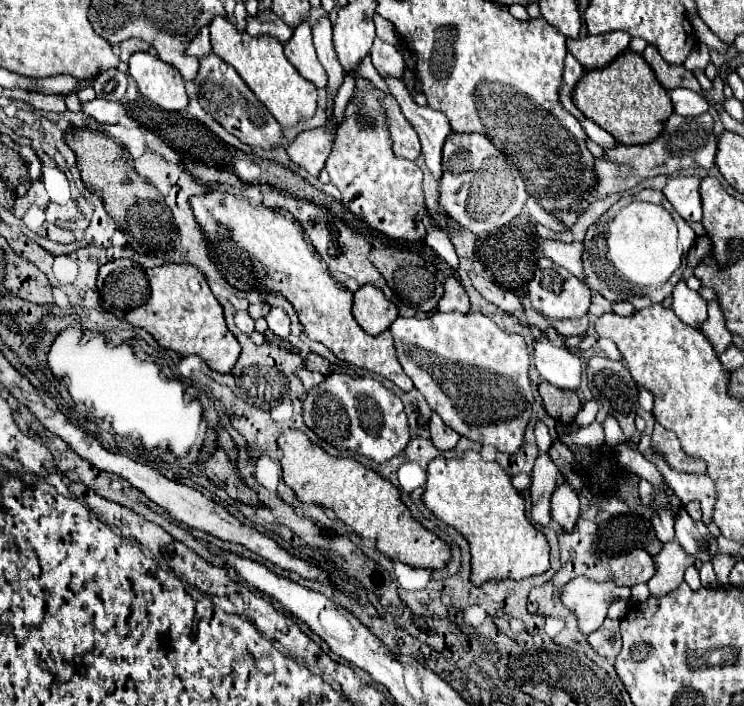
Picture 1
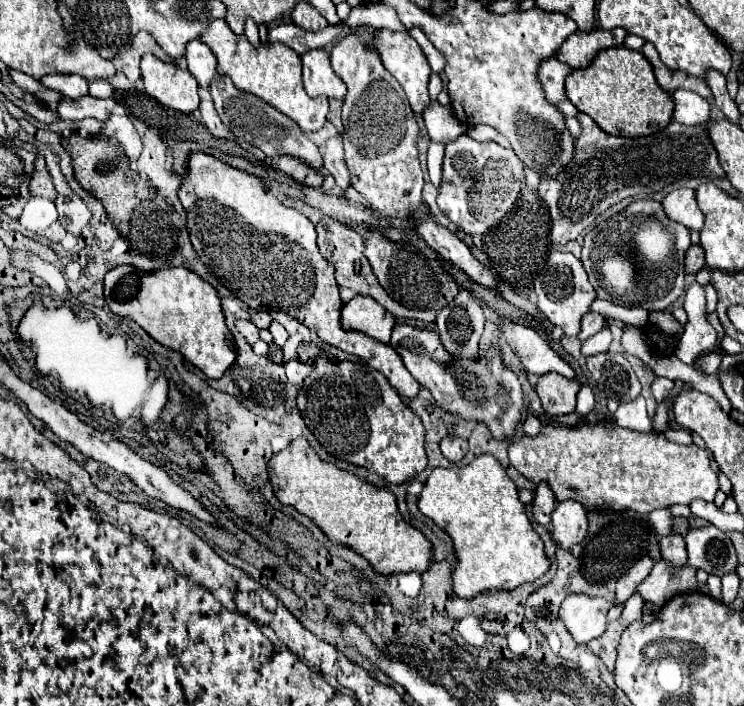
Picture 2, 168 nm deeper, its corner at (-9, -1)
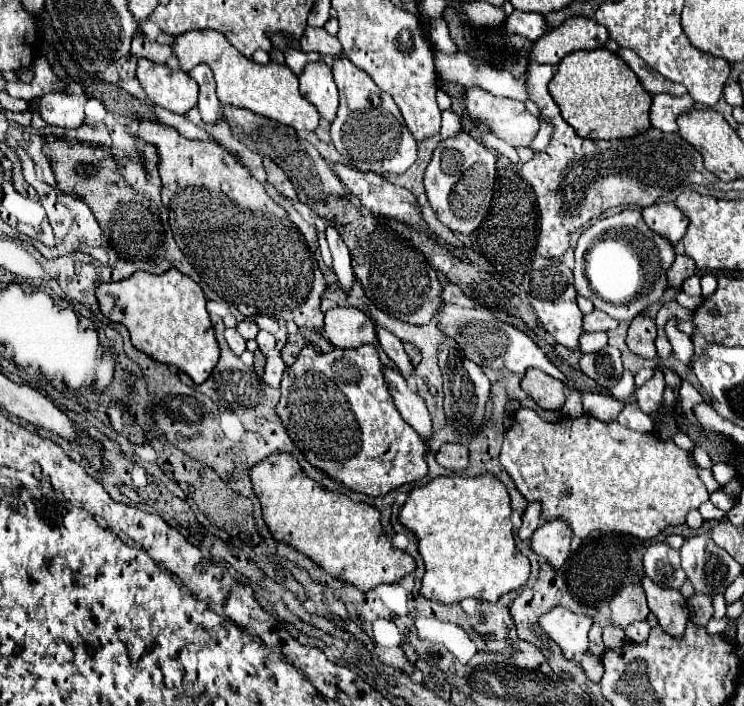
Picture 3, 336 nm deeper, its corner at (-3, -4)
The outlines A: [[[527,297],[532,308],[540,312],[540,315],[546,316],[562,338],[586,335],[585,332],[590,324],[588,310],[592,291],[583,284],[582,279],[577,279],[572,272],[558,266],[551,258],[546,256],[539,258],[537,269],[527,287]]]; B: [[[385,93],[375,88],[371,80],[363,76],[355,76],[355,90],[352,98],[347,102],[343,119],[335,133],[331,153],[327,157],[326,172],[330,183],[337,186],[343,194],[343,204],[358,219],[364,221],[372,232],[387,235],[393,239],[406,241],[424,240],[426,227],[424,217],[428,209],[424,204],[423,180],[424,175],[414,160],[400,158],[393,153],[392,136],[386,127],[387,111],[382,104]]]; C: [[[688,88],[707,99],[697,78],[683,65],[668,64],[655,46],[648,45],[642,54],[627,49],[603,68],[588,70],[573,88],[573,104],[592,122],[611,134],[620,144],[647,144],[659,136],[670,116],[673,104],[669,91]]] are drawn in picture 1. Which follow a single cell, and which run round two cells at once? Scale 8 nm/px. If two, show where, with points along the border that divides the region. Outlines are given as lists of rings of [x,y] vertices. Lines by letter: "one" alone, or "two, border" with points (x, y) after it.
A: two, border (587, 315), (559, 319), (552, 322)
B: one
C: two, border (642, 54), (642, 57), (652, 69), (655, 79), (668, 91)

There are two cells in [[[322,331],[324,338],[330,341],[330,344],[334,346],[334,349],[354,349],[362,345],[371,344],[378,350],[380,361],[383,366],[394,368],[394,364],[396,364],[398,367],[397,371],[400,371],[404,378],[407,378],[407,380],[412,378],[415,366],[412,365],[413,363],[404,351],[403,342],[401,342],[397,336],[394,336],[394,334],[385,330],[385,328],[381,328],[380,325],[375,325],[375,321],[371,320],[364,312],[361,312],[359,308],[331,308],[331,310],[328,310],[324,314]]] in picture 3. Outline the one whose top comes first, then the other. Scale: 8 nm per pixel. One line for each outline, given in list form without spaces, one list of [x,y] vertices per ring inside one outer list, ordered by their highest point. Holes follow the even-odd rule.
[[[356,307],[331,308],[324,314],[323,336],[339,349],[354,349],[371,344],[376,347],[382,365],[394,368],[394,362],[382,351],[375,333],[375,321]]]
[[[375,325],[375,333],[382,351],[397,365],[397,371],[400,371],[404,378],[410,380],[415,371],[415,366],[412,365],[413,363],[404,351],[403,342],[397,336],[385,330],[385,328],[381,328],[380,325]]]

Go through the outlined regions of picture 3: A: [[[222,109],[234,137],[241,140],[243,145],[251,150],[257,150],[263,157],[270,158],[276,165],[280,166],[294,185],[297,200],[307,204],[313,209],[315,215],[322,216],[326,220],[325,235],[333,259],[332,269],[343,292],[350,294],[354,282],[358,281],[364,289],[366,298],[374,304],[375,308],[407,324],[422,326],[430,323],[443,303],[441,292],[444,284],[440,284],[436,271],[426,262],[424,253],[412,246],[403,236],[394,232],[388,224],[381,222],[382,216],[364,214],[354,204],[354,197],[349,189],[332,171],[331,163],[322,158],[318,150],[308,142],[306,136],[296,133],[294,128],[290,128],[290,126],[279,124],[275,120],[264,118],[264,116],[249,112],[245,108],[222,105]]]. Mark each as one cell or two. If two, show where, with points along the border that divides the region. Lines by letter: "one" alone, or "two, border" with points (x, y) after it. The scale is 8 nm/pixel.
A: two, border (327, 224), (332, 223), (336, 226), (340, 239), (349, 251), (350, 264), (355, 280)

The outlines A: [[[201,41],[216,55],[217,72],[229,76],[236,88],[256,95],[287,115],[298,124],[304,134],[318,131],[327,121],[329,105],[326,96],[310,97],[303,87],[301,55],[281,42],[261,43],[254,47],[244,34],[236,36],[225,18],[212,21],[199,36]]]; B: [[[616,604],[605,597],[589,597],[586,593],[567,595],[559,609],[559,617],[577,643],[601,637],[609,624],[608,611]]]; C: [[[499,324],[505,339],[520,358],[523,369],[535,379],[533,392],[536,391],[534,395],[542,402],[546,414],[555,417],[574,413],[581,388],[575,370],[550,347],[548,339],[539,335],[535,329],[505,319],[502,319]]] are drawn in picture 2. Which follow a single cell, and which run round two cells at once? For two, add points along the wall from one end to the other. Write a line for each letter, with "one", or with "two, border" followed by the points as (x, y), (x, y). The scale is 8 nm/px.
A: one
B: one
C: two, border (535, 379), (546, 372), (552, 371), (566, 378), (576, 379)

